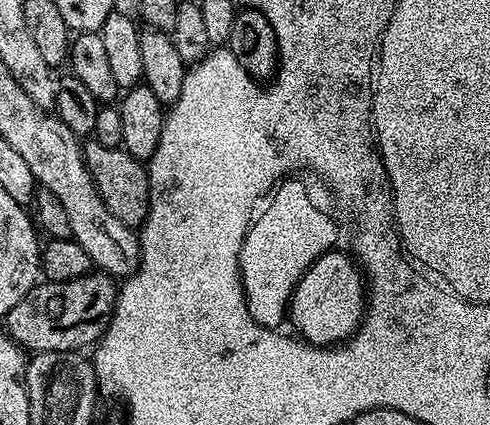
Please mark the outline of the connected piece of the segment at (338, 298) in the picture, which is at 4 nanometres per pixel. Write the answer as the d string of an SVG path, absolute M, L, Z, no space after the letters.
M339 249L322 255L295 286L289 319L306 342L332 346L349 339L358 330L366 310L365 281L356 262Z

